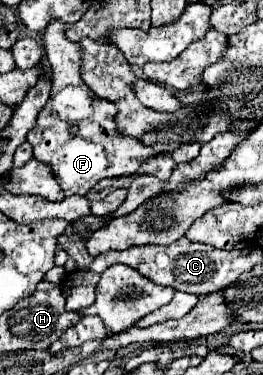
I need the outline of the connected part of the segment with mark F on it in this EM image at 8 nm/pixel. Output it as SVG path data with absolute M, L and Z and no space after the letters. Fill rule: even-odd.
M50 22L48 30L42 34L46 60L52 68L52 98L48 100L48 106L42 110L42 114L38 114L38 122L32 132L28 132L28 142L34 148L34 158L52 166L54 178L66 196L86 196L88 190L102 178L134 174L140 164L156 152L140 144L136 138L124 138L116 132L116 104L106 98L96 98L96 94L86 86L80 74L82 48L78 42L70 42L66 38L64 28L64 22ZM94 100L98 100L98 104L92 104ZM64 124L80 126L80 132L70 134L68 138Z

